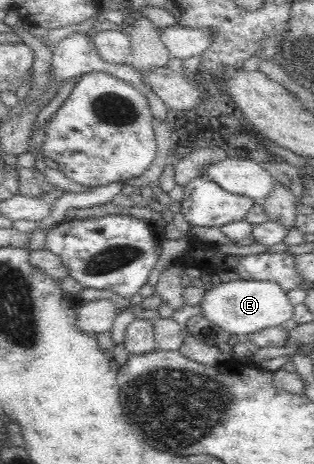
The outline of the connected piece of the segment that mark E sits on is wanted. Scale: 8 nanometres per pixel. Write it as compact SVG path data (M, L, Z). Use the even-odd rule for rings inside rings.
M269 279L243 280L227 283L221 282L205 293L200 303L202 315L212 323L222 327L228 334L239 334L247 337L249 334L257 333L268 327L280 327L289 322L295 315L296 306L290 303L287 291L280 287L279 283Z

